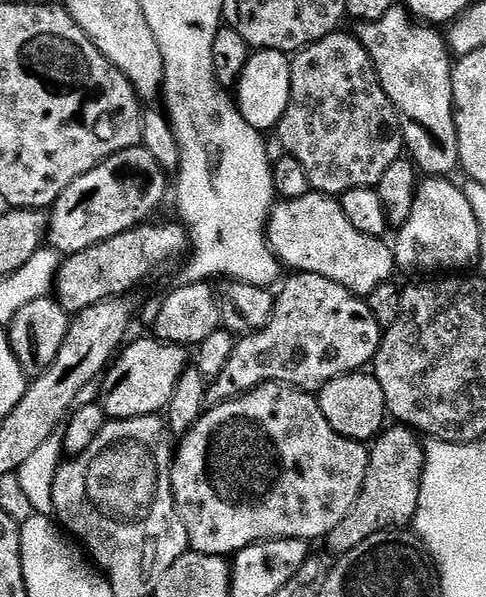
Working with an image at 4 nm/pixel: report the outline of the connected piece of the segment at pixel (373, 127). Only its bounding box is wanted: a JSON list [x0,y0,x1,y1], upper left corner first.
[273,34,405,200]

